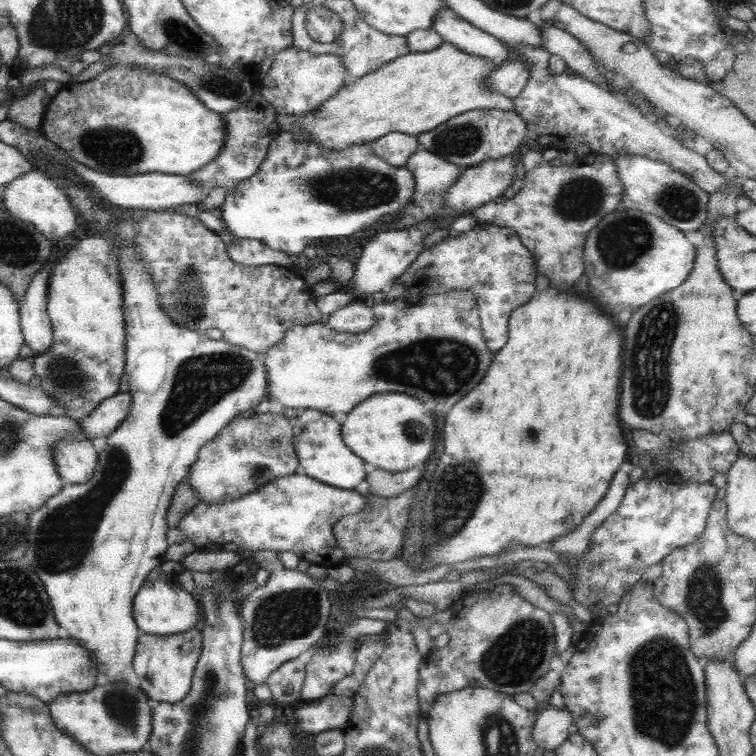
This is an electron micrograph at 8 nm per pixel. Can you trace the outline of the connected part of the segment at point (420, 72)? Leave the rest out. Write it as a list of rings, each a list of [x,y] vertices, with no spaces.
[[[443,42],[428,52],[409,52],[345,84],[310,114],[277,114],[276,121],[280,131],[306,133],[321,150],[339,152],[350,145],[371,143],[389,132],[419,135],[468,111],[496,108],[514,113],[513,99],[486,89],[494,67],[484,57],[468,55],[453,44]]]

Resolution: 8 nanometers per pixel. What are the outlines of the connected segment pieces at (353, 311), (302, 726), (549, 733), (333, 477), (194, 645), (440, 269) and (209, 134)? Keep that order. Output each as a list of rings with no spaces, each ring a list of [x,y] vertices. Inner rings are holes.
[[[356,301],[344,308],[338,308],[324,319],[330,325],[330,329],[336,332],[358,334],[374,326],[372,307],[364,305],[363,301]]]
[[[327,695],[316,702],[295,710],[295,728],[312,735],[327,730],[344,729],[350,720],[355,698]]]
[[[548,705],[537,713],[532,728],[532,739],[536,743],[536,748],[544,748],[545,752],[557,749],[575,730],[573,722],[572,713],[568,709]]]
[[[304,410],[292,420],[292,426],[294,448],[299,460],[298,473],[324,484],[351,491],[366,478],[364,460],[346,446],[342,440],[342,427],[333,417],[316,410]]]
[[[199,626],[187,632],[160,638],[140,632],[138,645],[132,662],[132,670],[138,676],[140,688],[148,699],[160,703],[174,704],[186,697],[190,691],[194,668],[197,666],[201,649],[202,634]]]
[[[481,222],[468,232],[453,233],[436,242],[432,247],[426,247],[404,273],[393,283],[406,286],[408,291],[417,289],[420,293],[432,295],[452,290],[472,291],[476,297],[482,336],[486,346],[493,352],[500,350],[508,340],[508,321],[512,311],[528,303],[536,292],[536,260],[528,248],[522,244],[518,234],[510,228]]]
[[[116,64],[92,80],[62,84],[60,91],[47,104],[39,130],[46,140],[62,150],[66,160],[109,176],[149,173],[189,176],[213,162],[226,143],[223,115],[206,107],[184,83],[136,65]]]

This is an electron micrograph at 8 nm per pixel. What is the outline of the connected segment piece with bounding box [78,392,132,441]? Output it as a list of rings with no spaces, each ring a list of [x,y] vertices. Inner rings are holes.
[[[118,392],[102,400],[90,414],[78,421],[89,441],[109,437],[122,424],[130,410],[132,396],[129,392]]]

